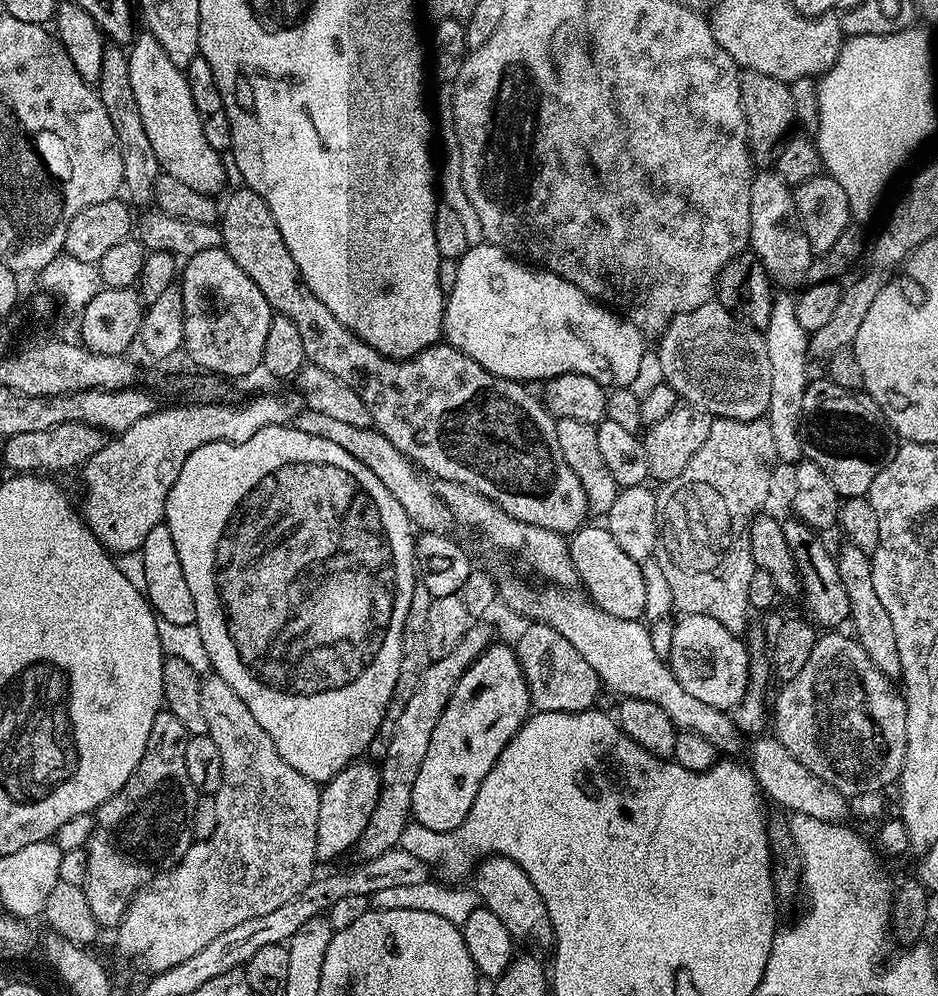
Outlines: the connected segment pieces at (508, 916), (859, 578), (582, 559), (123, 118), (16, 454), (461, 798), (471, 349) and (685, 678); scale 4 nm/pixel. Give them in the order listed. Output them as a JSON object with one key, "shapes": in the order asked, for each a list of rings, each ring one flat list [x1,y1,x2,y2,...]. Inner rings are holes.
{"shapes":[[[486,856,477,863,474,869,474,887,480,896,483,907,490,910,490,914,502,918,502,926,510,930,513,941,533,940,542,947,551,949,554,944,550,914,546,910,546,902,542,902,542,894,538,894,538,886,530,882,530,874,505,856]],[[847,542,835,553,838,574,842,577,842,586,846,589,846,598,850,598,850,625,854,638,866,650,870,662,882,670,889,678,896,678,901,675,902,662,898,656,898,638,894,635,894,626,890,619,890,613,886,606,882,606,882,598,874,591,874,574,872,573,871,555,858,546]],[[585,526,571,533,568,540,570,558,576,567,579,583,589,592,587,595,606,614,614,614,614,618,640,620,644,616,646,606,646,581,642,579,641,561,630,558,630,554,622,551,622,546,614,542,607,527,591,528]],[[105,47,102,54,102,74,100,81,94,85,100,93,102,106,106,106,106,115,110,118,110,126,114,128,114,138,118,146,118,154,122,160,122,188,132,195,131,203,152,204,152,190,156,177,161,175,162,169,158,158,146,138,142,120,138,114,138,104,134,102,134,94,130,90,130,68,128,66,128,53,123,47]],[[62,422,62,426,50,426,50,430,33,430,26,434,14,434,3,441,4,464,12,474,56,474,79,469,106,443,106,433,101,428,86,426,82,422]],[[493,642,488,649,464,671,458,686,454,686,454,694,442,710,442,718,438,718,438,726,434,726,434,734,430,738,430,747,426,750,426,759,422,762,422,770,418,770,418,778,414,782,412,795,411,819,416,820,426,832,453,832,470,814,470,806,474,806,474,798,478,798,478,790,490,774,494,762,502,754,502,750,518,734,524,721,533,711,530,690,523,668,516,657,515,647,511,643]],[[487,242,479,243,473,243,466,255,461,260,455,261,457,277,454,283,454,290,451,290,446,295,444,301,444,330,442,336,447,343,451,344,462,354,474,358,474,362,482,365,487,372,500,376,503,380,518,380,521,382,537,380,537,382,543,382,554,378,558,374,584,374,586,378,592,378,594,382,605,385,612,390,629,387,634,378,637,377,638,366,641,365,641,361,646,355,646,349,644,349,645,333,637,330,632,323,624,319,623,315,617,314,611,307,593,300,582,290,578,290,578,286,574,286,574,282,566,282,566,278,549,272,543,267,529,266,527,263,521,262,517,257,509,256,498,246]],[[702,614,679,618,675,621,674,646,668,655,672,673,689,694,706,702,706,706,734,710,748,689,749,645,745,641,743,644,737,633,726,630,722,622,714,622,714,618]]]}

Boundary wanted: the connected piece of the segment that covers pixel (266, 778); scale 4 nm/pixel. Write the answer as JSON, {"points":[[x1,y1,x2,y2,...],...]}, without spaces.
{"points":[[208,674,201,679,200,685,202,686,202,711,206,718,208,736,214,738,214,746,218,746,218,754,222,754,222,786,218,786,218,790,214,794,218,806,218,826,214,826,214,834,209,840,193,842,179,862,157,876,150,886,141,888,128,903,126,914,115,929,115,932,117,931,117,950,122,955,137,960,148,971,144,972,148,974,165,972,170,970,170,966,178,966,178,962,186,962,186,958,198,954,198,950,202,950,202,946,208,945,213,938,218,938,218,934,238,926,238,922,246,922,246,918,258,918,258,914,270,914,270,910,278,910,278,906,282,906,286,902,290,902,290,898,302,894,302,890,306,890,308,883,317,875,316,843,318,842,318,802,320,801,321,785,306,778,306,774,298,774,298,770,294,770,294,766,290,766,284,761,282,754,278,754,278,746,274,746,274,742,270,742,270,734,266,734,266,730,262,730,262,726,258,726,254,714,250,714,250,706,246,706,246,702,242,702,242,698,238,698,238,694,234,694,234,686,230,686,230,682,226,682,221,676]]}

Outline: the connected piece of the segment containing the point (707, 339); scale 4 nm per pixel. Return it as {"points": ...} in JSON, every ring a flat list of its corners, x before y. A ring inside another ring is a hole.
{"points":[[709,302,698,306,693,312,678,314,659,333,658,340,663,383,669,384,683,403,700,408,714,418,758,420,767,413,770,406,770,357,766,355,764,337,723,304]]}

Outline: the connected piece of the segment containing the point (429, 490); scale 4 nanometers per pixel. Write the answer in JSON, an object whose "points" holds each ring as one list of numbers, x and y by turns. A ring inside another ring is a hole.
{"points":[[306,406,301,407,300,411,296,413,294,426,306,434,314,434,314,438,326,438,326,442,334,442,334,446,342,446,342,450,346,450,346,454,358,458,358,462,362,462,362,466,366,466,366,470,370,470,370,474,374,474,374,478,378,478,378,482,382,482,382,486,386,486,386,490,390,490,390,494,394,494,394,498,398,498,398,506,402,506,406,510,409,521,417,529,438,532,445,531,446,526,451,525,451,512,440,501,435,489,427,484,429,481,422,480,421,473,417,471,411,461,402,455,398,446,394,446,394,442,390,442,390,438,386,438,375,428,349,426,346,422,330,418,326,414,318,414,318,410,310,410]]}

